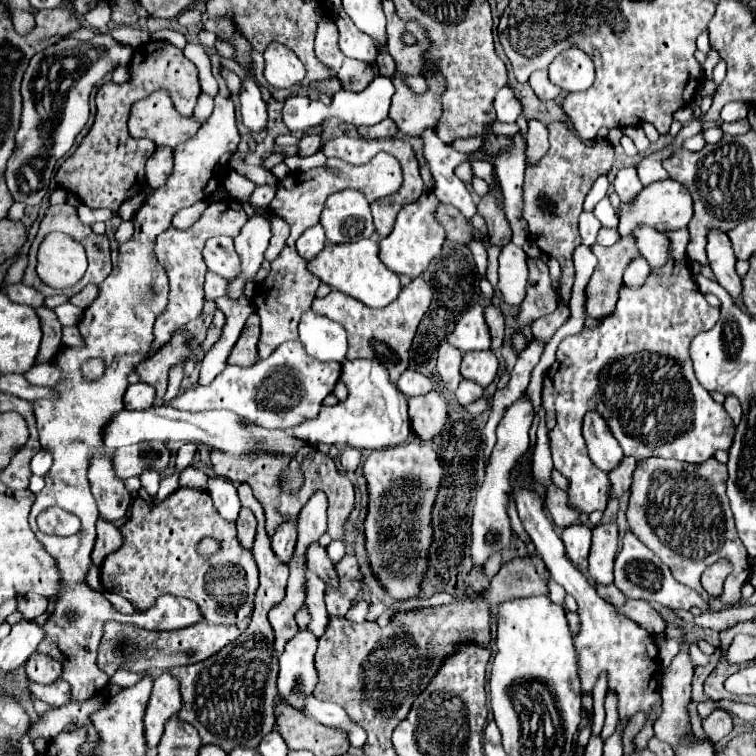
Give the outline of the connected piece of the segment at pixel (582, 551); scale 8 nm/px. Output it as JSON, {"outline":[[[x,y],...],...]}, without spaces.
{"outline":[[[574,523],[562,531],[566,555],[580,571],[586,571],[586,567],[588,567],[586,557],[588,557],[588,549],[590,549],[590,535],[592,535],[592,529],[584,523]]]}

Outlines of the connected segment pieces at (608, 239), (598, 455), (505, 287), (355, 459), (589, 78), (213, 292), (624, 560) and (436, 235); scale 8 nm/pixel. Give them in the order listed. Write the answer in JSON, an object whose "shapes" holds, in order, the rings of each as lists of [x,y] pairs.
{"shapes":[[[[602,227],[600,233],[598,233],[598,243],[604,245],[604,247],[612,247],[618,239],[620,239],[618,229],[606,229],[606,227]]],[[[586,413],[584,417],[584,427],[582,427],[586,445],[588,445],[588,455],[590,459],[602,469],[602,471],[612,471],[624,457],[622,447],[614,439],[610,427],[606,425],[606,419],[600,413]]],[[[508,243],[506,247],[502,247],[498,267],[498,289],[504,303],[512,307],[518,307],[522,303],[526,291],[526,277],[526,253],[522,251],[522,247]]],[[[346,447],[340,453],[340,465],[344,471],[354,471],[360,465],[360,451],[354,447]]],[[[566,49],[550,63],[550,81],[570,91],[584,91],[594,83],[594,63],[582,49]]],[[[208,271],[208,273],[206,273],[206,281],[204,281],[204,293],[206,293],[206,299],[216,301],[218,297],[226,295],[226,285],[228,285],[226,279],[222,279],[222,277],[218,277],[216,273]]],[[[626,533],[622,539],[622,551],[614,559],[614,585],[624,593],[626,599],[646,599],[650,603],[660,603],[670,609],[690,609],[700,607],[702,611],[708,611],[710,605],[702,599],[702,595],[682,583],[678,583],[668,565],[664,565],[634,533]]],[[[426,191],[418,201],[404,205],[404,209],[398,213],[392,233],[380,241],[380,259],[386,263],[390,271],[398,275],[408,275],[410,279],[414,279],[440,253],[446,233],[442,233],[442,225],[434,221],[434,209],[438,205],[440,205],[438,197],[432,191]]]]}

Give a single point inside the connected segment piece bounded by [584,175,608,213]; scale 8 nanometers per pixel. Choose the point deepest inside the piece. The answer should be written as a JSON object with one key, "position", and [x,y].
{"position":[600,187]}

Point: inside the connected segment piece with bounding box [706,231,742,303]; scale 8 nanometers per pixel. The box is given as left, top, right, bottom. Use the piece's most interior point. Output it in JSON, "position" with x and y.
{"position":[722,260]}

